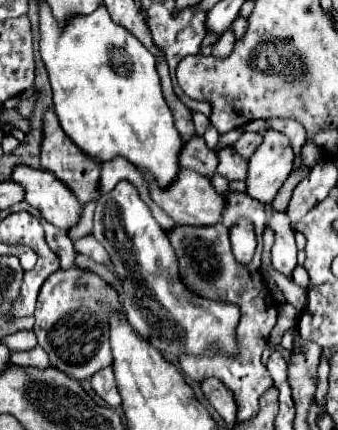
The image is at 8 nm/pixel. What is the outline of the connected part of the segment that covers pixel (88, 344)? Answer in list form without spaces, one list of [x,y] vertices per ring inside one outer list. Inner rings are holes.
[[[72,267],[68,271],[56,271],[52,273],[44,287],[40,289],[40,295],[38,295],[38,307],[36,307],[36,323],[34,323],[34,333],[38,337],[38,345],[48,353],[50,357],[50,363],[64,371],[66,375],[78,379],[78,381],[84,381],[84,379],[90,379],[96,371],[112,365],[112,353],[110,353],[110,343],[108,343],[108,315],[106,311],[102,311],[96,303],[98,299],[104,299],[104,301],[110,301],[110,303],[118,303],[118,293],[108,285],[104,283],[96,273],[88,273],[86,269],[80,269],[80,267]],[[76,281],[82,283],[82,287],[74,287]]]

